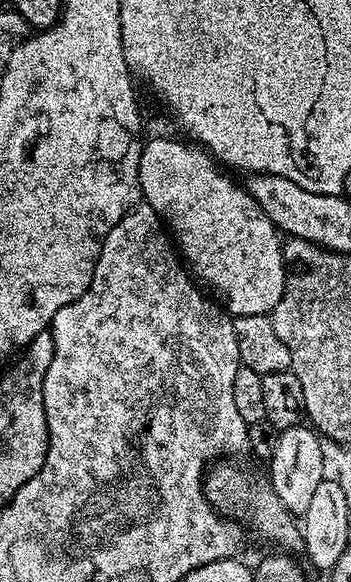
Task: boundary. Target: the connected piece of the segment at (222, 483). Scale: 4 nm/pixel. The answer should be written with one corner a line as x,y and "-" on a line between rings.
215,462
210,465
203,483
203,491
207,493
207,501
220,515
232,518
240,525
252,528
267,544
276,544
276,549
284,553
302,553
305,545
303,543
303,529
296,513
291,512
277,498
270,479
259,472
250,472
239,464
219,464

